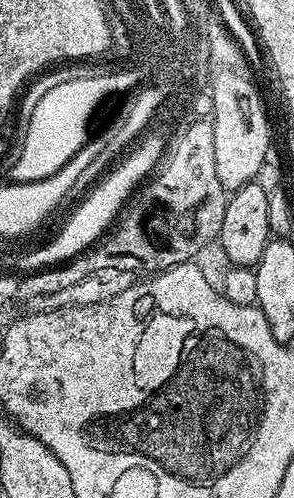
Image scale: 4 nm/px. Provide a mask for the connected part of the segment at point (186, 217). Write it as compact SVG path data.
M196 118L193 121L193 124L186 125L184 129L180 128L172 136L158 171L132 194L108 231L94 245L72 259L25 275L25 280L20 280L18 284L19 299L30 302L39 296L55 294L58 290L82 282L82 278L90 278L90 274L98 274L98 270L126 270L133 274L165 272L167 268L195 261L196 255L211 240L213 243L219 237L228 196L222 182L218 182L218 166L214 162L214 130L207 119Z

